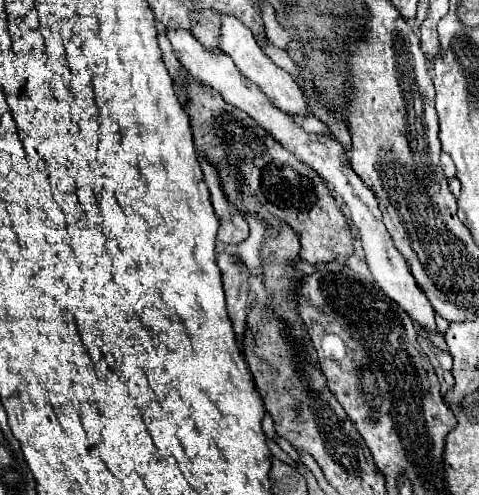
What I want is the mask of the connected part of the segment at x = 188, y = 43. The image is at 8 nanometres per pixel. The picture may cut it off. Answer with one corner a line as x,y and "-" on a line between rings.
167,30
167,36
169,36
171,44
173,44
173,50
175,50
179,62
183,64
183,68
193,78
199,78
203,84
219,90
219,94
227,102
231,102
231,106
237,106
243,112
247,112
279,144
283,144
283,148
287,148
301,162
305,162
309,168
313,168
345,200
347,210
349,210
349,218
359,228
359,236
361,236
363,250
365,250
365,260
367,260
369,270
371,270
375,282
379,284
379,288
411,316
415,326
429,328
431,332
437,332
435,310
433,310
429,298
417,286
413,274
407,268
405,258
395,248
395,244
393,244
393,240
391,240
391,236
389,236
389,232
387,232
387,228
385,228
385,224
381,220
381,210
379,210
379,204
377,204
373,192
361,182
361,178
351,170
351,166
347,166
345,148
337,140
333,140
329,136
309,134
309,132
301,130
299,126
295,126
295,122
285,112
281,112
279,108
271,106
271,102
267,102
267,96
259,90
259,86
251,84
245,76
241,76
241,72
237,70
233,58
229,54
225,54
223,50
215,50
215,48
207,50
189,30

